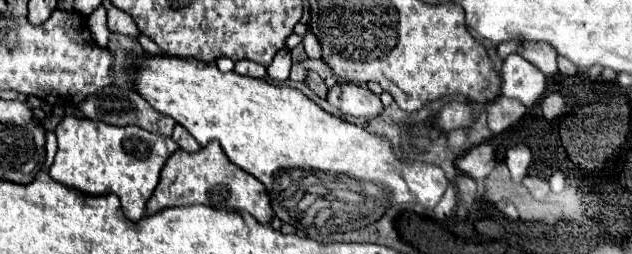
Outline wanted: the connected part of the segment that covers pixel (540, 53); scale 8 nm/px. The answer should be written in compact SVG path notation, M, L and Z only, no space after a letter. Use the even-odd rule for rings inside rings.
M503 42L497 48L497 54L501 58L509 56L509 54L521 54L525 60L529 60L531 64L535 64L543 74L557 74L557 52L555 48L551 48L551 44L537 44L537 42Z

